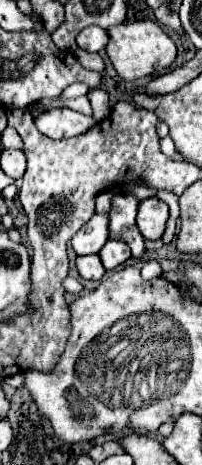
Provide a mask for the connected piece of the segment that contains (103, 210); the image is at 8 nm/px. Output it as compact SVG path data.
M107 191L107 195L99 195L97 199L97 209L95 215L91 217L91 221L87 225L81 227L81 231L71 239L71 245L75 249L77 255L91 255L91 253L99 253L101 247L107 243L109 239L109 213L113 207L113 197L117 193L115 191Z

